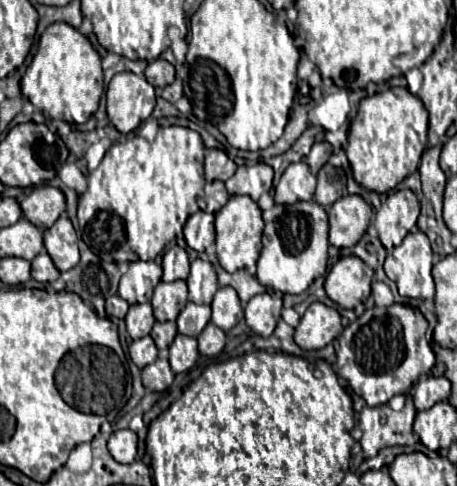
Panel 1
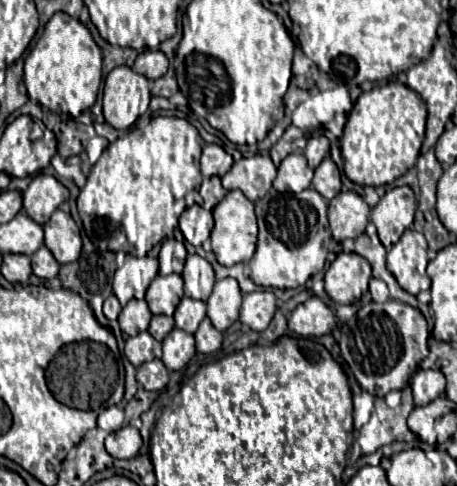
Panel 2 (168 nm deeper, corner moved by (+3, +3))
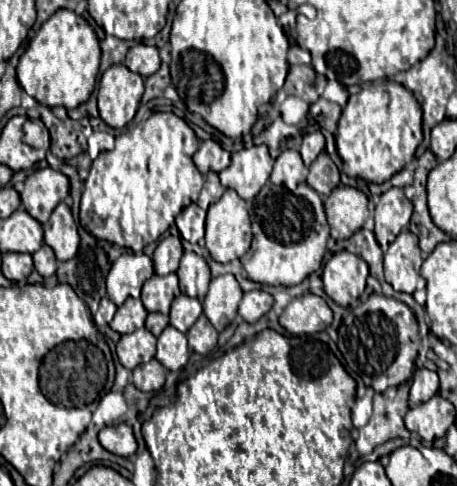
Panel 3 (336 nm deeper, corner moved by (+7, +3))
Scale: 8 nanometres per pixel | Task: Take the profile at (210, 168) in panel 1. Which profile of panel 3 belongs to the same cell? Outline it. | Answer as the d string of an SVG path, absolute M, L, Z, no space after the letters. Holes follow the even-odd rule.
M202 141L198 153L194 155L194 163L202 175L208 171L224 171L230 165L230 153L224 151L216 141Z

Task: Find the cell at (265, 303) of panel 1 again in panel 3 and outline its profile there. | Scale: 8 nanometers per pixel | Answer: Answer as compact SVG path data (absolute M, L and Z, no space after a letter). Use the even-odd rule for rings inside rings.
M258 289L258 291L248 291L248 293L244 293L244 297L242 297L242 301L240 301L238 315L240 315L246 323L254 325L262 315L266 315L266 313L270 311L272 303L274 303L274 299L272 299L270 293L262 291L262 289Z

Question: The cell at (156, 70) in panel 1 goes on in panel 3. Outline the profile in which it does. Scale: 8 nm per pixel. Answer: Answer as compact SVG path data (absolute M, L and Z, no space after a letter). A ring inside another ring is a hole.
M138 43L138 45L130 47L124 65L126 65L130 71L142 75L142 77L148 77L148 75L152 75L152 73L156 73L156 71L160 69L158 49L152 47L152 45Z

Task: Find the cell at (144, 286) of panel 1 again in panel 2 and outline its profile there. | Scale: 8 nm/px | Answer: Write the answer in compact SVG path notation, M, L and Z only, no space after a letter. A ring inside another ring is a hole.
M128 255L126 263L114 273L114 295L126 305L130 299L144 299L150 281L158 275L158 259Z

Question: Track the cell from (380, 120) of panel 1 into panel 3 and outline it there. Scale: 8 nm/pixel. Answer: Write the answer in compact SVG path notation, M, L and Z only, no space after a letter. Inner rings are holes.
M378 81L350 95L336 131L336 149L342 157L344 173L368 183L384 183L404 169L414 159L420 141L422 107L404 85L394 81Z

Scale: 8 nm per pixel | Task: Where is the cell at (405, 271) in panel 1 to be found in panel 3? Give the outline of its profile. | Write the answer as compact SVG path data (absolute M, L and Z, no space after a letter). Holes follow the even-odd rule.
M404 229L384 253L386 281L394 287L394 291L414 293L416 290L424 289L426 281L420 275L422 263L418 237Z

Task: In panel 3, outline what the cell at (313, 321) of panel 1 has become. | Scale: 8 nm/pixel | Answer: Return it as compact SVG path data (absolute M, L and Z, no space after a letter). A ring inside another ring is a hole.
M304 293L288 303L284 313L280 315L280 325L292 333L318 333L324 331L332 323L332 311L326 301L318 295Z

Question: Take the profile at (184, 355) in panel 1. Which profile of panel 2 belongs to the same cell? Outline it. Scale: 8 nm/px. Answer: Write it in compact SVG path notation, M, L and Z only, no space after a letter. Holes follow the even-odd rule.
M172 329L166 337L164 337L164 355L162 355L162 363L170 369L170 371L180 371L188 365L188 361L194 357L196 347L194 347L194 335L188 335L186 331L180 329Z

